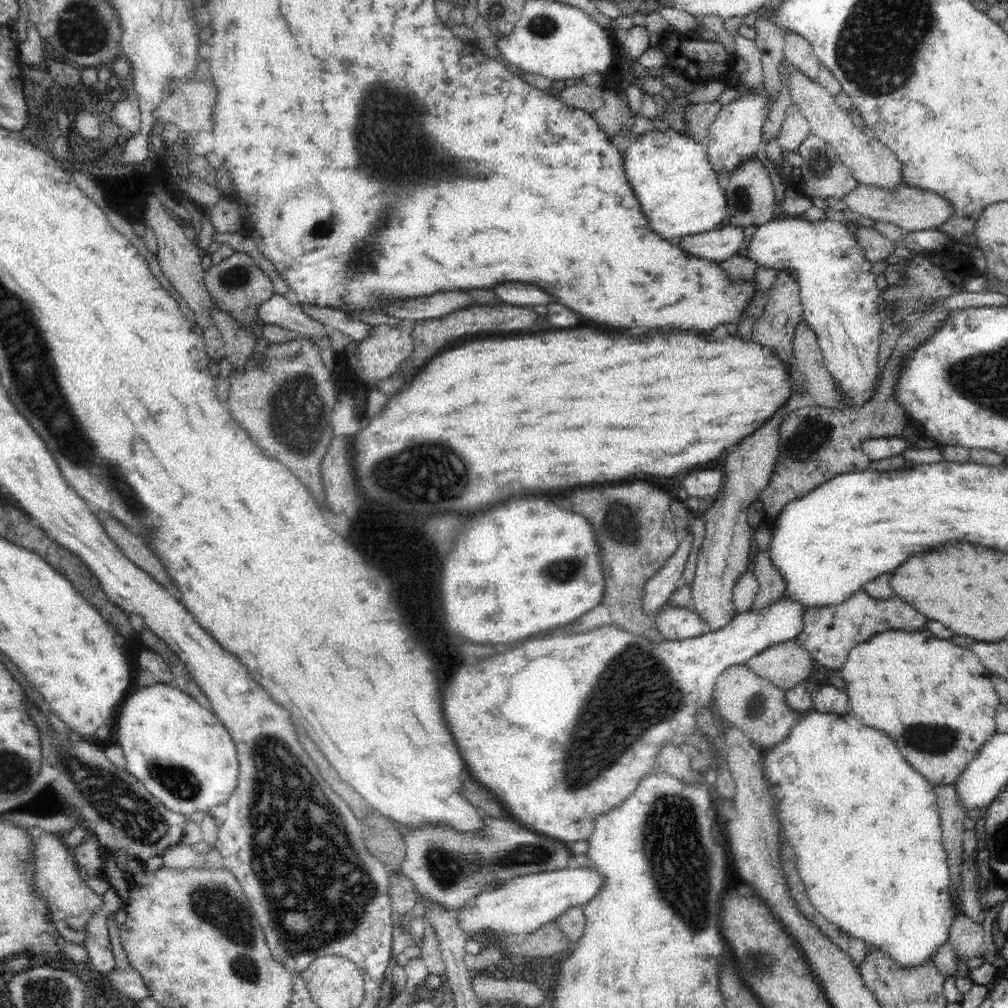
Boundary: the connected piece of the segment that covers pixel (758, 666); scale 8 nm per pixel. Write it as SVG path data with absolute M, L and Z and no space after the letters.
M793 640L771 644L754 658L750 658L745 666L752 669L760 678L773 683L777 689L787 691L806 681L812 670L811 664L812 658L809 652Z

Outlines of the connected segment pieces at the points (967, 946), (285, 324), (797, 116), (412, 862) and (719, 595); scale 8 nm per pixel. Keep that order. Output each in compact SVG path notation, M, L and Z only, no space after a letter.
M962 913L954 915L948 941L953 946L956 958L966 961L970 957L991 954L997 958L997 965L1004 970L1007 967L1005 959L998 957L991 936L988 922L978 927L976 922Z
M275 293L270 300L255 308L255 315L259 324L273 324L278 328L297 332L303 338L314 339L322 348L337 347L325 340L326 326L305 316L299 305L294 304L289 297Z
M792 103L785 110L782 130L778 132L777 142L781 149L796 151L798 143L811 131L809 122L798 103Z
M483 815L484 830L474 834L459 834L449 828L404 830L406 854L400 874L413 880L422 902L438 902L450 910L460 910L467 899L478 897L494 879L508 881L520 876L554 872L573 866L573 853L549 836L526 830L514 820Z
M786 404L780 405L764 424L760 424L760 428L736 444L736 448L724 459L724 484L713 505L703 510L706 536L697 554L692 594L687 606L708 623L710 631L726 626L737 614L732 600L732 587L748 566L750 536L753 534L748 525L748 508L759 500L760 492L768 487L778 464L785 413Z

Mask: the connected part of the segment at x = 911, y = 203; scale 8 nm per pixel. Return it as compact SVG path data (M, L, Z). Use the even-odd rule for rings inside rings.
M857 184L841 198L846 204L850 216L862 216L876 222L894 224L904 232L916 232L936 228L941 222L952 216L952 207L942 196L926 189L900 186L894 192L877 186Z

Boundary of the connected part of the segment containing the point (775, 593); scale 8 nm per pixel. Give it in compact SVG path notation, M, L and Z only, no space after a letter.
M759 550L754 558L753 572L758 577L759 591L750 605L749 612L760 612L776 604L783 596L783 580L769 560L768 552L764 550Z

